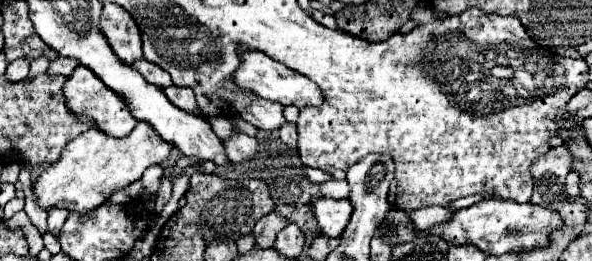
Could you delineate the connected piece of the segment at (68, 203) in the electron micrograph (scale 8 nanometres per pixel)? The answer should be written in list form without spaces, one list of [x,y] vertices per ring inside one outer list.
[[[137,123],[135,129],[121,139],[109,137],[97,127],[91,127],[65,145],[59,161],[49,165],[31,185],[31,189],[39,207],[45,211],[59,207],[85,215],[101,207],[115,191],[121,191],[133,181],[141,179],[147,167],[167,161],[169,155],[171,143],[165,143],[161,137],[157,137],[149,123]]]

